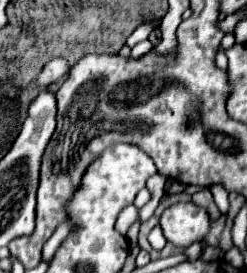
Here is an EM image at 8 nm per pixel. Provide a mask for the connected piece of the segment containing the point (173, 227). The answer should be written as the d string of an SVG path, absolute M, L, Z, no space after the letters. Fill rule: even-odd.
M176 202L162 212L160 228L168 242L186 248L192 242L202 242L210 230L210 218L192 202Z

